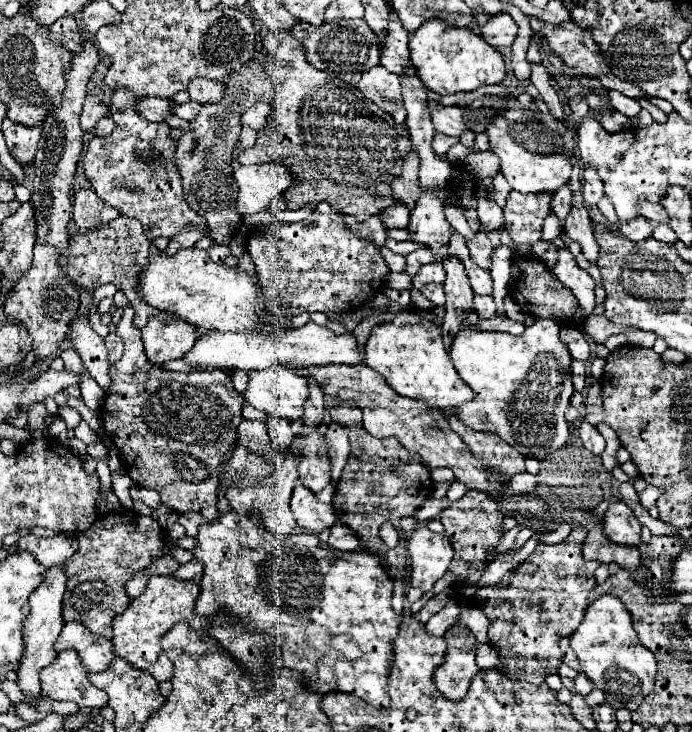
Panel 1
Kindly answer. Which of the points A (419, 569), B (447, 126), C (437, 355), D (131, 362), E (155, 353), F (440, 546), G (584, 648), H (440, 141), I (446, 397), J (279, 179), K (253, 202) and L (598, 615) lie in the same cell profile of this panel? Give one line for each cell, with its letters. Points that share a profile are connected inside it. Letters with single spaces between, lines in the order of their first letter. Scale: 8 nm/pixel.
A F
B
C I
D
E
G L
H
J K

